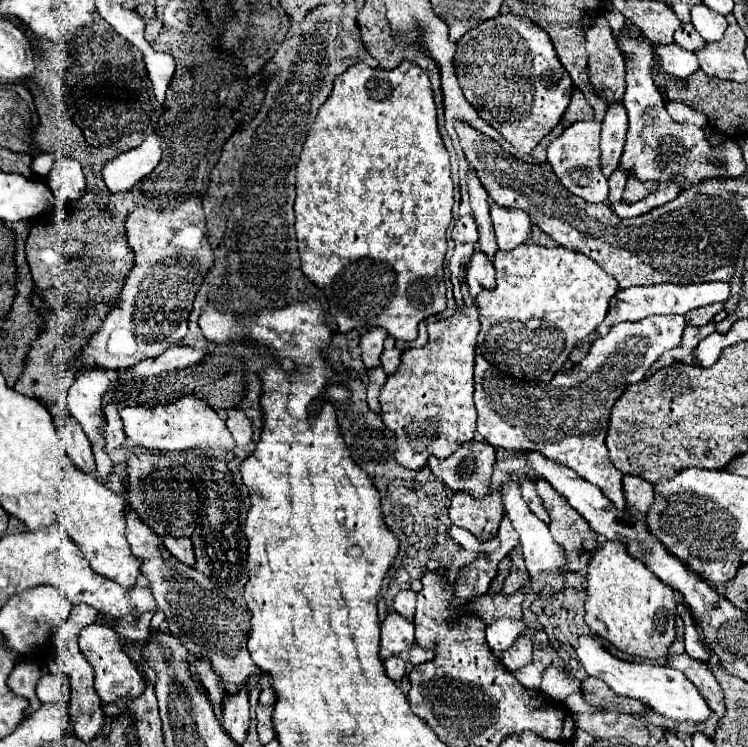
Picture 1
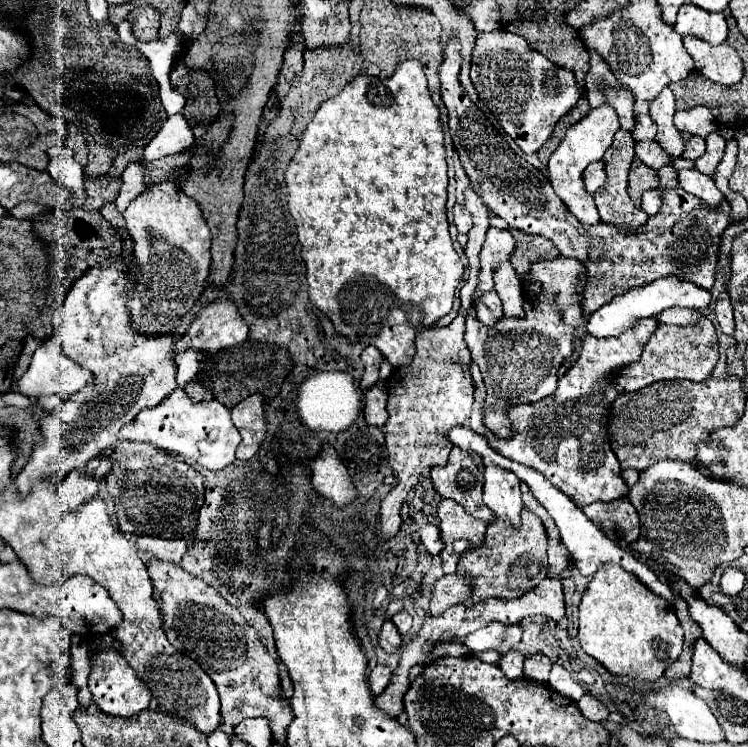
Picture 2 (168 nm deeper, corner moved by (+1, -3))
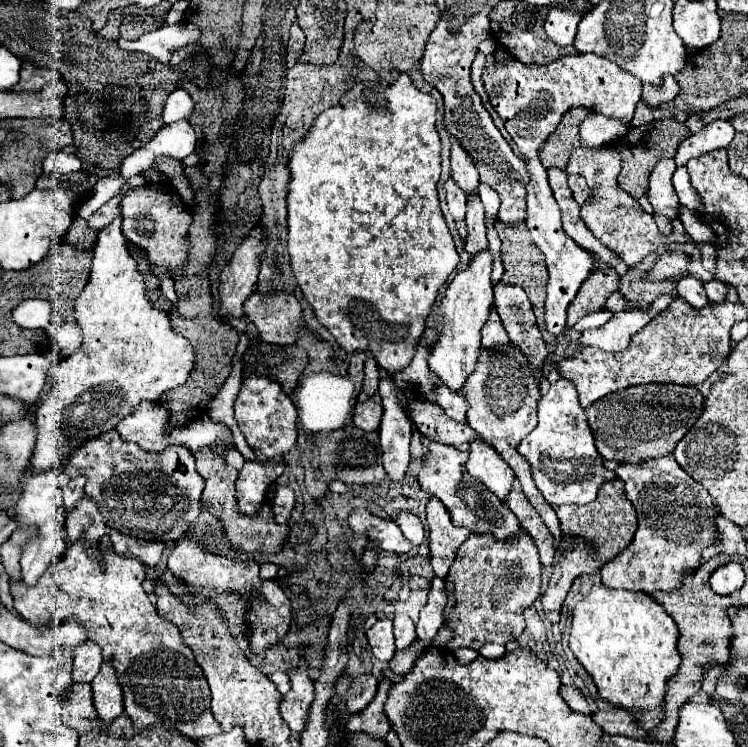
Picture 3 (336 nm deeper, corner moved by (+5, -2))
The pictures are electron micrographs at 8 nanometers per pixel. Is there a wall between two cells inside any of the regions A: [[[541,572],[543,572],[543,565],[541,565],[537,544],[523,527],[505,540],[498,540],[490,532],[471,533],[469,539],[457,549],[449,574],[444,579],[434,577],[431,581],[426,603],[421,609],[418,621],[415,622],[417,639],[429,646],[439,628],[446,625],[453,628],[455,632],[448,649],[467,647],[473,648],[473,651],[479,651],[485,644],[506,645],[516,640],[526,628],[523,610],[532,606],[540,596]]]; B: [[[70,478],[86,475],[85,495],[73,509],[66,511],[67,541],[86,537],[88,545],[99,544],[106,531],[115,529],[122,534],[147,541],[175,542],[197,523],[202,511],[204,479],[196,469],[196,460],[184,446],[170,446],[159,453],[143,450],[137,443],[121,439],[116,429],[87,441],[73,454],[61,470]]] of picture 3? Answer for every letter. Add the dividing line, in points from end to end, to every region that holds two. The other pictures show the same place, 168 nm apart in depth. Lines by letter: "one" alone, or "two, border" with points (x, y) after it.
A: two, border (444, 579), (444, 589), (447, 598), (443, 608), (444, 624)
B: two, border (85, 495), (97, 506), (104, 523), (109, 529)

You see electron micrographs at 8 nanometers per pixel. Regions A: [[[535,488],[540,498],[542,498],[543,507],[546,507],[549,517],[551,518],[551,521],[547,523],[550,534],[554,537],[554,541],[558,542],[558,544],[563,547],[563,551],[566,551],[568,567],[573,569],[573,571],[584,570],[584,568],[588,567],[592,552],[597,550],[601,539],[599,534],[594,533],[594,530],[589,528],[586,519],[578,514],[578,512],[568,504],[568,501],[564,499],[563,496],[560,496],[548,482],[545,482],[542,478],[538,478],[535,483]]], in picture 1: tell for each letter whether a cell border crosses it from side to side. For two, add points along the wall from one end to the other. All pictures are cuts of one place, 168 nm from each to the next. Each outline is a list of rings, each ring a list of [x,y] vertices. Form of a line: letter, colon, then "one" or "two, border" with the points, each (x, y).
A: one

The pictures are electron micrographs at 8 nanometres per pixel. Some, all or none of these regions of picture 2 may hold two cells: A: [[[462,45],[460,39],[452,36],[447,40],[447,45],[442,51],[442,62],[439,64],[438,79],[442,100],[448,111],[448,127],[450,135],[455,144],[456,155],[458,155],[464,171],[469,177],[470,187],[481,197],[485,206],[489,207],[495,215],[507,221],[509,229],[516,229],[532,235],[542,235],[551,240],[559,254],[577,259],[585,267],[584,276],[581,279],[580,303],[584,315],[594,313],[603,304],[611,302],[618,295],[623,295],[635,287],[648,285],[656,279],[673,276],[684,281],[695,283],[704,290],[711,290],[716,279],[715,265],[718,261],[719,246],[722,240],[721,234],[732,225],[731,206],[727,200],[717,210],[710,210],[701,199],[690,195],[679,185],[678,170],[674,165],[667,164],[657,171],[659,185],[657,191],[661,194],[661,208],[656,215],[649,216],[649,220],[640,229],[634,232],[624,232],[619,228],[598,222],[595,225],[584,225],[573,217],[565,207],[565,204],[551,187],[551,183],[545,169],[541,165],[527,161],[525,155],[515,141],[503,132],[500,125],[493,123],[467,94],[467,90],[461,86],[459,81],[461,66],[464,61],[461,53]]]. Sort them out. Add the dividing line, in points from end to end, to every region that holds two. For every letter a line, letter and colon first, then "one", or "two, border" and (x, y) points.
A: one

